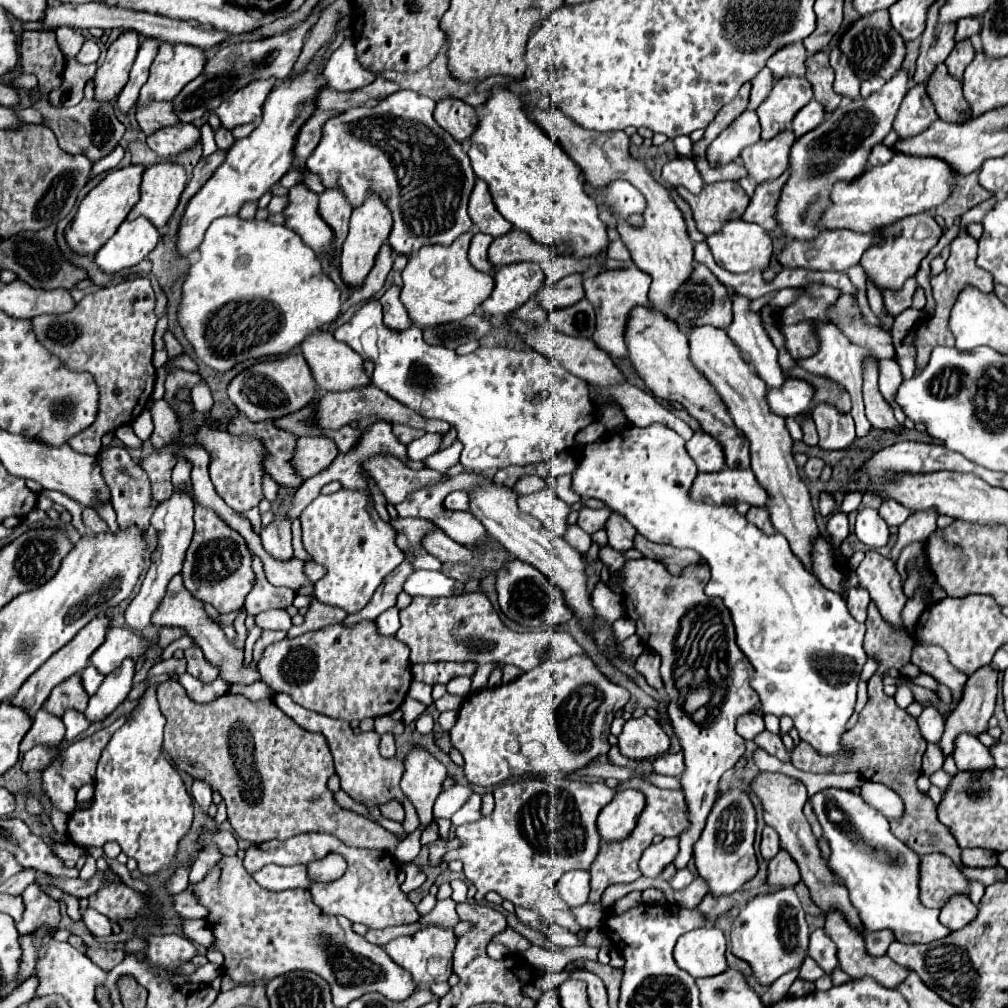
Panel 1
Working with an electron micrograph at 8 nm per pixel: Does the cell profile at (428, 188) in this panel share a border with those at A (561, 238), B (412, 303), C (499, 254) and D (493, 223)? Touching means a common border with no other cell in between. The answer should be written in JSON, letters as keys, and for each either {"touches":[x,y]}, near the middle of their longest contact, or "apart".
{"A":{"touches":[470,162]},"B":{"touches":[439,244]},"C":"apart","D":{"touches":[468,204]}}

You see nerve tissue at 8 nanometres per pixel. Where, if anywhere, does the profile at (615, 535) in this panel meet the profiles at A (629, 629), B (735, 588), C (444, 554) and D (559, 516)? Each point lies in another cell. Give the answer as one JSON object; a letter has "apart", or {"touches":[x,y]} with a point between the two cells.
{"A":"apart","B":{"touches":[625,520]},"C":"apart","D":"apart"}

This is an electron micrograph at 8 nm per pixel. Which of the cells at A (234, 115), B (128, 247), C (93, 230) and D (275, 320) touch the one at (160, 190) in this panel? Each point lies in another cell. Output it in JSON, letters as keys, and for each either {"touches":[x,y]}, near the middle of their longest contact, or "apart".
{"A":"apart","B":{"touches":[145,218]},"C":{"touches":[139,195]},"D":"apart"}

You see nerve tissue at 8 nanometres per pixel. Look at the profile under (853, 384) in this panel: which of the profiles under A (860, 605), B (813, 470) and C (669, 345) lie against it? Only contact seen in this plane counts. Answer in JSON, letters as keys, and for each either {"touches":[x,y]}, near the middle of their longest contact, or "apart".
{"A":"apart","B":"apart","C":"apart"}

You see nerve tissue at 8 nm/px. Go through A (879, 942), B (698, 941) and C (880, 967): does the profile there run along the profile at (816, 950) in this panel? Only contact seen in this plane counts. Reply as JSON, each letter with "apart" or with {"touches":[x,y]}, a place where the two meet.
{"A":"apart","B":"apart","C":{"touches":[835,946]}}

